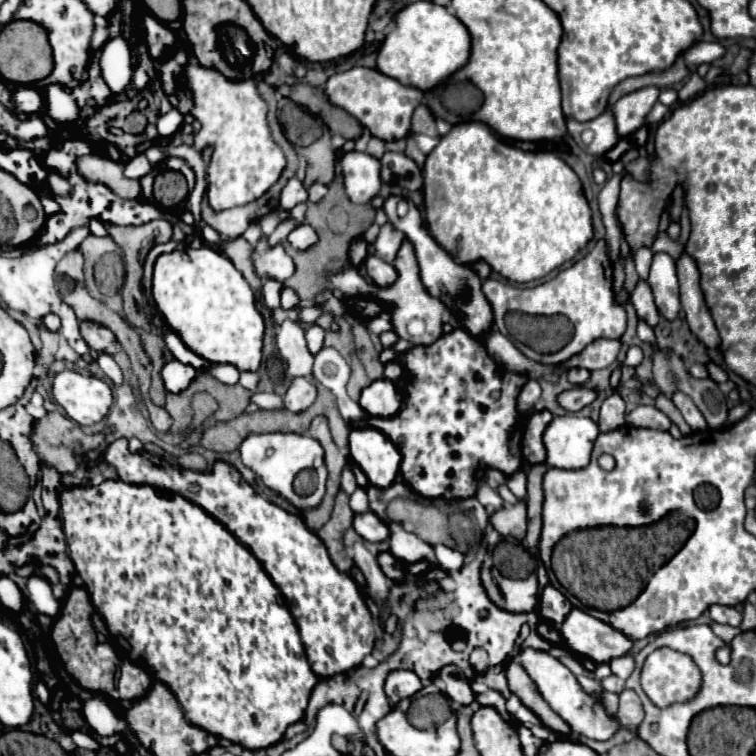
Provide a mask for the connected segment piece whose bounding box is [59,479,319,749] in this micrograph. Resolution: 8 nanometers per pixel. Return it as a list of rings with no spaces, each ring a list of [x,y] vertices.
[[[107,479],[101,485],[69,487],[61,493],[59,501],[61,501],[61,517],[63,517],[63,529],[65,529],[65,537],[67,537],[69,557],[73,561],[77,573],[85,581],[85,589],[89,591],[89,597],[95,605],[97,613],[105,619],[111,637],[121,647],[125,647],[123,655],[129,661],[143,665],[149,673],[153,673],[155,679],[163,681],[175,693],[175,697],[179,699],[179,703],[185,711],[185,717],[195,727],[201,727],[209,733],[229,739],[233,743],[239,743],[247,749],[265,749],[265,747],[279,743],[285,735],[285,729],[291,723],[297,723],[299,719],[303,719],[309,695],[313,691],[313,687],[319,683],[319,677],[311,671],[311,667],[307,663],[303,641],[299,637],[295,619],[283,605],[283,597],[281,597],[277,585],[271,581],[271,577],[267,575],[267,571],[263,569],[259,559],[245,545],[241,545],[225,525],[221,525],[215,517],[211,517],[199,505],[191,503],[189,499],[185,499],[181,495],[173,495],[173,493],[167,495],[163,491],[157,491],[151,485],[131,485],[131,483],[123,483],[123,481],[113,481],[113,479]]]

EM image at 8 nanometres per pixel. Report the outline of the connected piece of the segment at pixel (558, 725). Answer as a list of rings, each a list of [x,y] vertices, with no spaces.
[[[511,661],[509,667],[507,667],[507,681],[509,681],[509,689],[521,699],[521,703],[525,707],[529,707],[545,727],[549,727],[551,731],[555,733],[561,733],[561,735],[571,735],[571,727],[547,705],[547,701],[541,697],[537,685],[531,681],[531,677],[527,675],[527,671]]]

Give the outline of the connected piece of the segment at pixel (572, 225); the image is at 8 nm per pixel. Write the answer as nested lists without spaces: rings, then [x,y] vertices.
[[[469,121],[469,123],[459,123],[455,125],[447,135],[441,137],[439,145],[427,155],[427,161],[423,165],[423,177],[425,177],[425,185],[423,185],[423,195],[425,195],[425,213],[427,213],[427,223],[429,223],[429,231],[433,235],[433,239],[457,261],[463,265],[471,265],[475,261],[485,261],[491,265],[493,271],[497,271],[499,275],[503,275],[509,281],[515,283],[529,283],[535,279],[545,277],[547,273],[551,273],[553,269],[561,267],[565,261],[571,261],[591,239],[593,239],[593,215],[589,209],[589,203],[583,195],[583,185],[581,179],[577,177],[577,173],[555,153],[551,151],[521,151],[515,149],[511,145],[505,145],[503,141],[499,141],[495,137],[495,133],[479,121]]]

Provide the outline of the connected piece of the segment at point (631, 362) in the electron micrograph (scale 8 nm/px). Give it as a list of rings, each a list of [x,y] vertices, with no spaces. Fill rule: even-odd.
[[[632,346],[628,349],[626,358],[623,362],[624,366],[636,367],[643,360],[643,352],[642,349],[640,351],[640,347]]]

